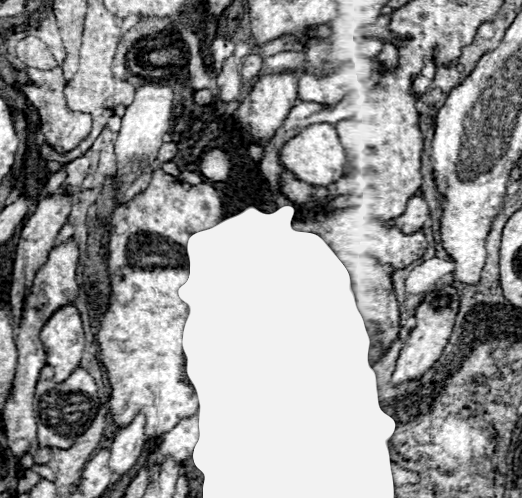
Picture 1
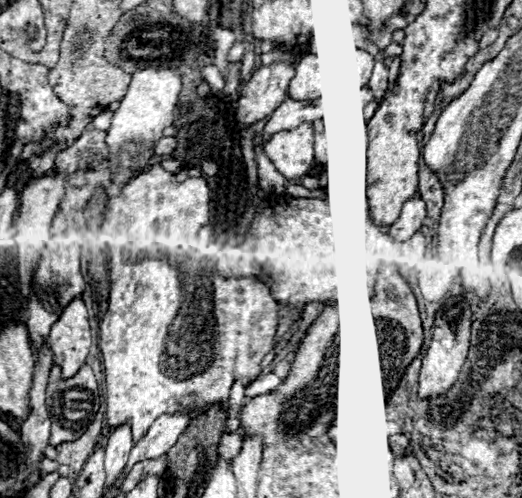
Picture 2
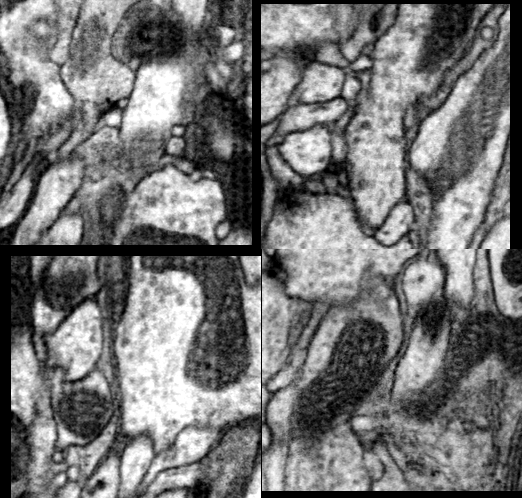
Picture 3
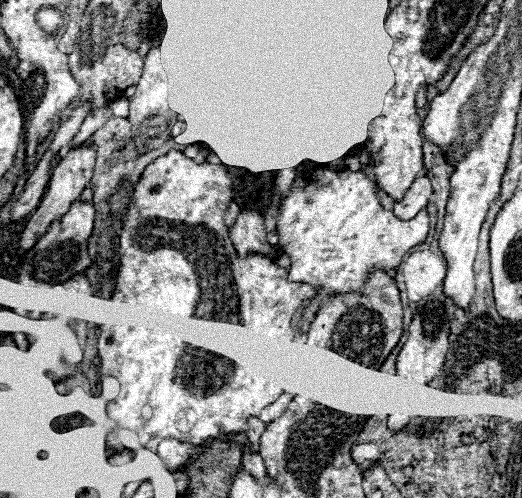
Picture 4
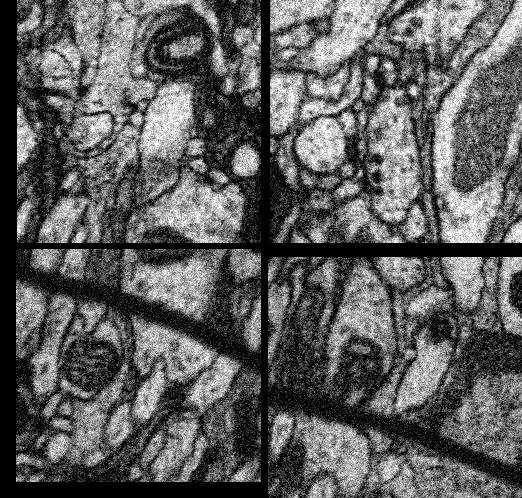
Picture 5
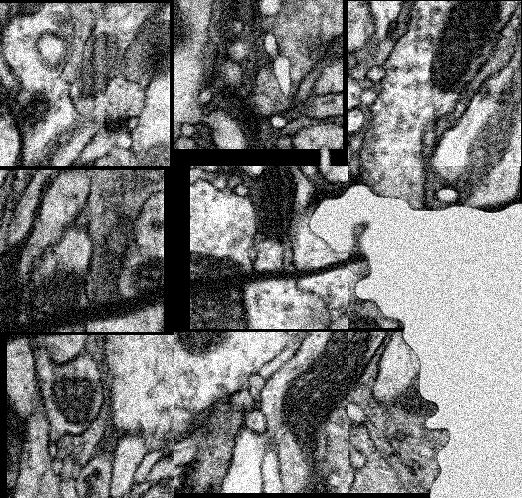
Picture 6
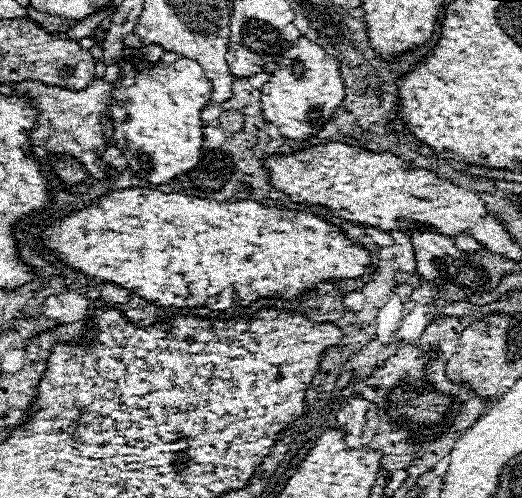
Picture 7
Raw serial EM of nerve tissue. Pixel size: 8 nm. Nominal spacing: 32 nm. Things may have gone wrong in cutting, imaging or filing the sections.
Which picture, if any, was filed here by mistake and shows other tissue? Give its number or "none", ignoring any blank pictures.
7

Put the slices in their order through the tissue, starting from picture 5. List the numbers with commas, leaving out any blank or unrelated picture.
5, 1, 2, 3, 4, 6

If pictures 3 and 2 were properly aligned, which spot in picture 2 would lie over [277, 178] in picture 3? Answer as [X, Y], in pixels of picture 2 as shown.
[261, 176]

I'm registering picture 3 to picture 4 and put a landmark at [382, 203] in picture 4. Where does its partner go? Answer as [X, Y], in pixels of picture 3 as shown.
[362, 228]

